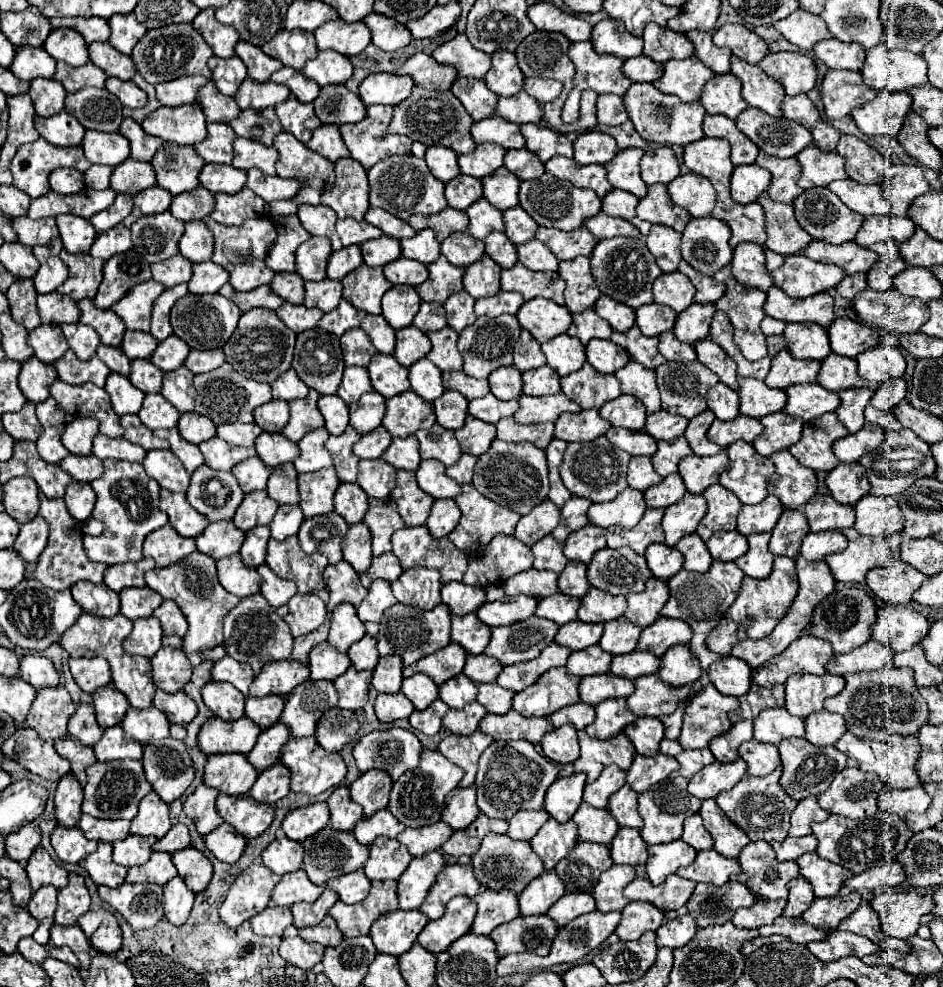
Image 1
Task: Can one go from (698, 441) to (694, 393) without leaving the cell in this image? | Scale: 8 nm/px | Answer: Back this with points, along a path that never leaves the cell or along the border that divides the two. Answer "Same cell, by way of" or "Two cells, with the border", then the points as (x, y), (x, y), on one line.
Two cells, with the border (689, 420), (692, 420), (693, 418), (695, 418), (695, 416), (702, 414), (705, 410), (708, 409)

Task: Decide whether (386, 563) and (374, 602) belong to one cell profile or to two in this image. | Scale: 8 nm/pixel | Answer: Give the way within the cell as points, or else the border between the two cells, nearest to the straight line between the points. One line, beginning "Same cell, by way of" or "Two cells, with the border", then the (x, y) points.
Two cells, with the border (368, 589), (371, 587), (371, 584), (378, 579), (388, 580), (390, 583)

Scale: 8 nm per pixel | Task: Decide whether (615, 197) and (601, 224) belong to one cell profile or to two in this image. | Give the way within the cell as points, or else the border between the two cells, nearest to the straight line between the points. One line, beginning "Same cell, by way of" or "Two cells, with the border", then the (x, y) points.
Two cells, with the border (602, 211), (607, 216), (625, 218), (625, 220), (634, 224), (639, 229), (639, 232), (644, 234), (645, 238)

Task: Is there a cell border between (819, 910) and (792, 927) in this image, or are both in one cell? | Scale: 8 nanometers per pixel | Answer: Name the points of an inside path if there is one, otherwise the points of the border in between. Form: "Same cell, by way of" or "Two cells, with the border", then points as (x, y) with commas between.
Two cells, with the border (802, 917), (802, 919), (805, 922), (807, 922), (807, 924), (811, 924), (811, 926), (815, 926), (815, 928), (820, 928), (824, 931), (829, 931)

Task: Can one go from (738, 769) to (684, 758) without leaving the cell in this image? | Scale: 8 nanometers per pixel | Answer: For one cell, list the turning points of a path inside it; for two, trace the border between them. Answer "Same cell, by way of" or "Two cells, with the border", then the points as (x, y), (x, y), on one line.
Two cells, with the border (689, 779), (691, 779), (695, 774), (697, 774), (699, 770), (705, 768), (705, 766), (713, 764), (713, 762), (716, 761)

